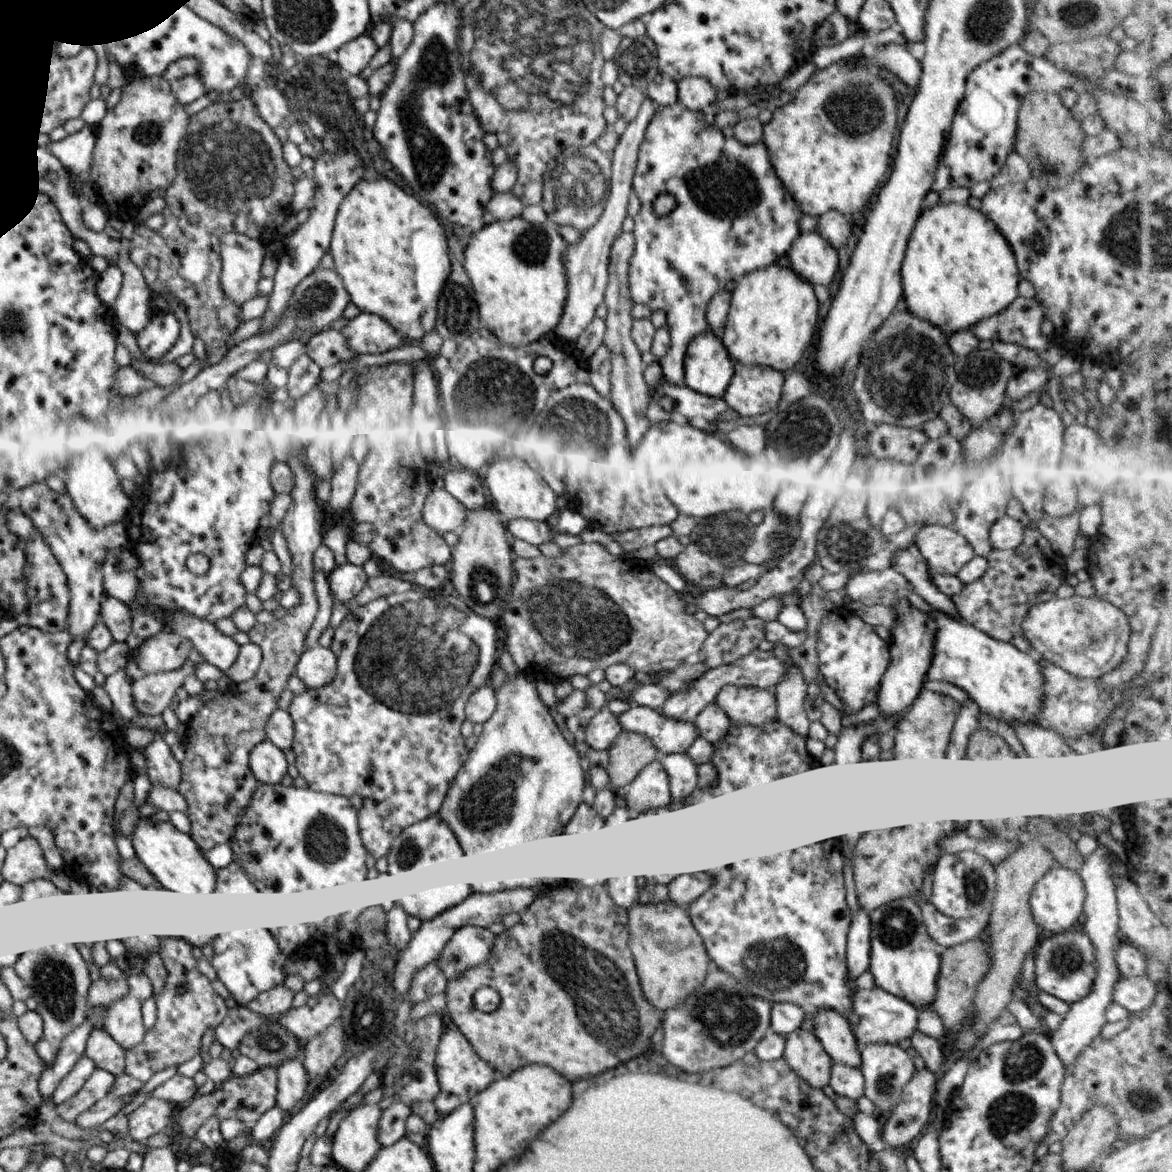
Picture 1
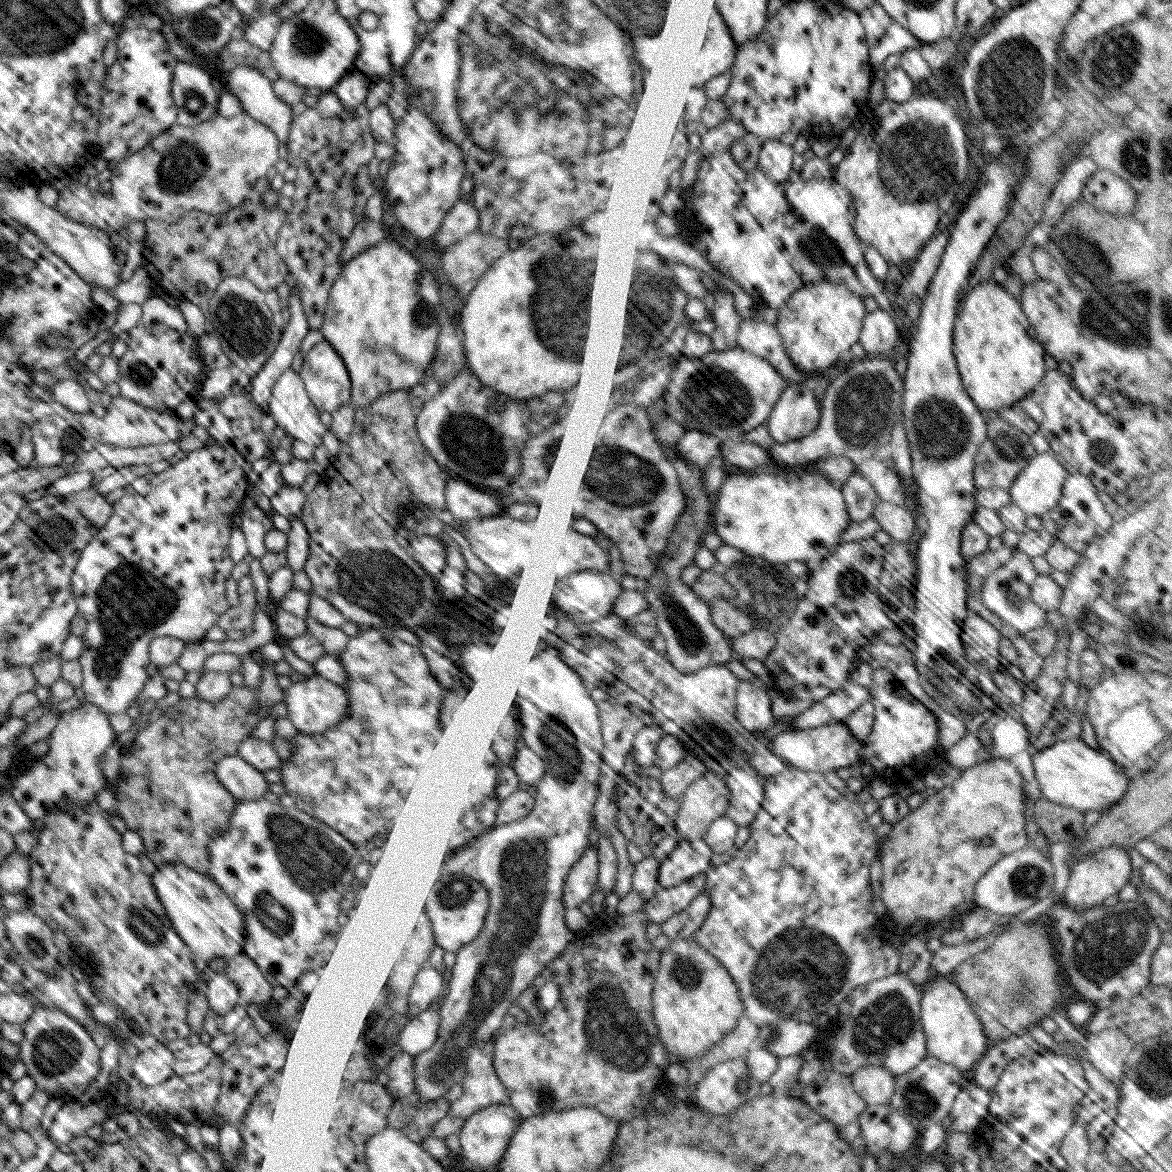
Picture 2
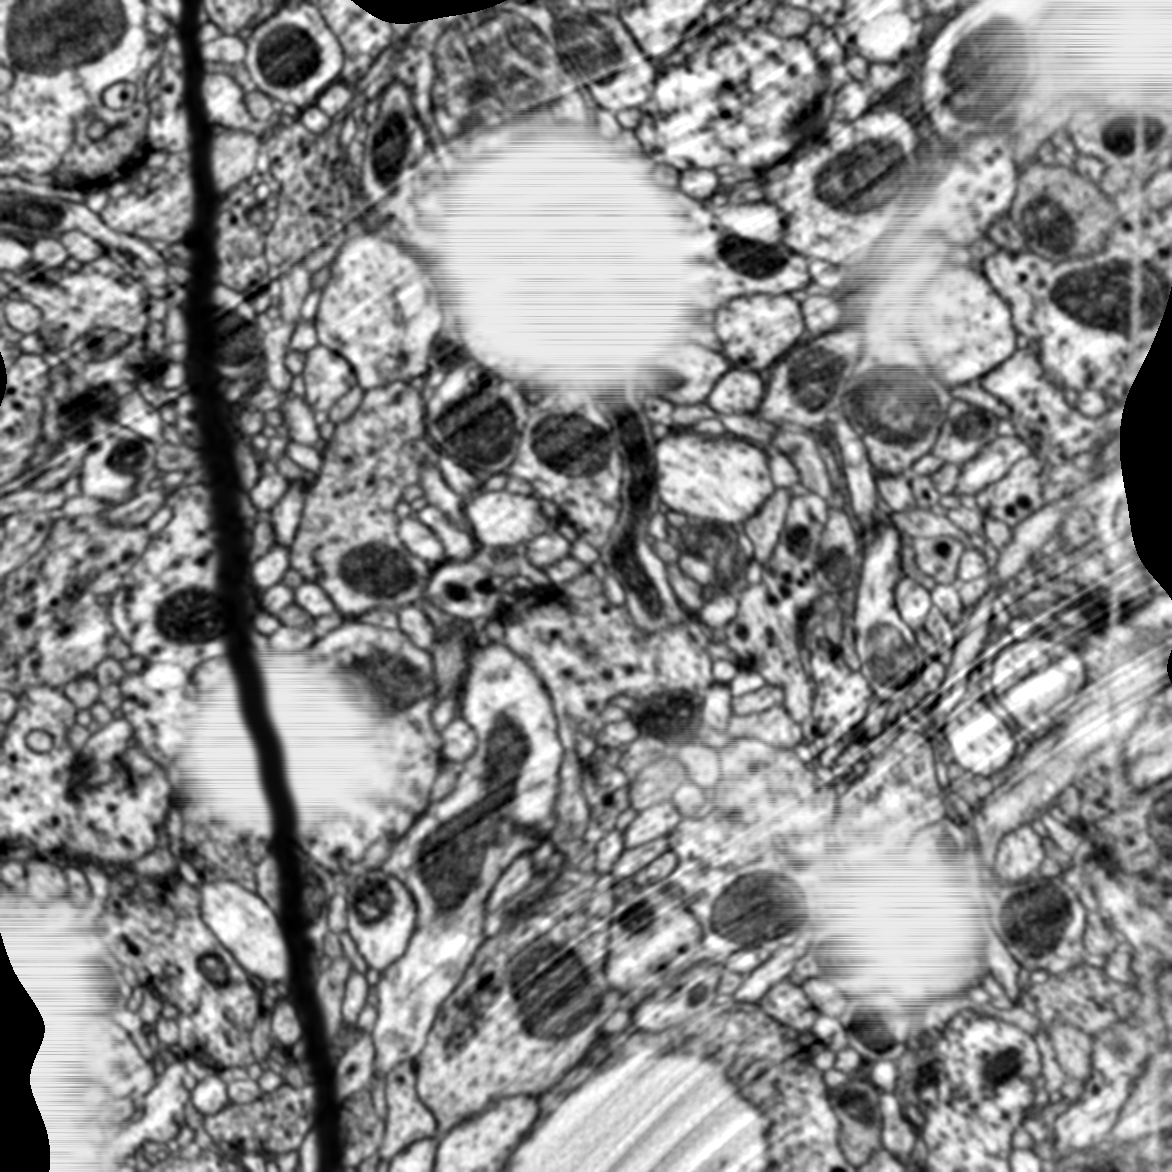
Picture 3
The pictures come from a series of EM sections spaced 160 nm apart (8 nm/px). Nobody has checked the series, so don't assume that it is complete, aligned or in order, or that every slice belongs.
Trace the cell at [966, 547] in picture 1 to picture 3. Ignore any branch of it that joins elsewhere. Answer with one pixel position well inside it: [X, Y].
[913, 602]

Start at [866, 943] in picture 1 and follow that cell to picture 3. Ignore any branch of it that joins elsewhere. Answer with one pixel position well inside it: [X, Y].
[782, 960]

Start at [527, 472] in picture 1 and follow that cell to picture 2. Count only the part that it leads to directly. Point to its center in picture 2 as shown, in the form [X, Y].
[506, 544]

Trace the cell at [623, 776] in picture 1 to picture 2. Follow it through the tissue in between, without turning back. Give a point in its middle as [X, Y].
[705, 800]

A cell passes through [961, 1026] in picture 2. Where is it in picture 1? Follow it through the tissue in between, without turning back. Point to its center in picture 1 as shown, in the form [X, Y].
[904, 958]

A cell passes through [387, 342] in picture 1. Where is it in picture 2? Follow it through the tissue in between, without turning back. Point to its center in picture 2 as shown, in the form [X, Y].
[328, 383]

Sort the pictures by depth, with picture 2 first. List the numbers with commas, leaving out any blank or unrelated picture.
2, 3, 1

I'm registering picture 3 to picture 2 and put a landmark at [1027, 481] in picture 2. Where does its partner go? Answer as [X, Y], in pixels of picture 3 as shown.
[984, 458]

